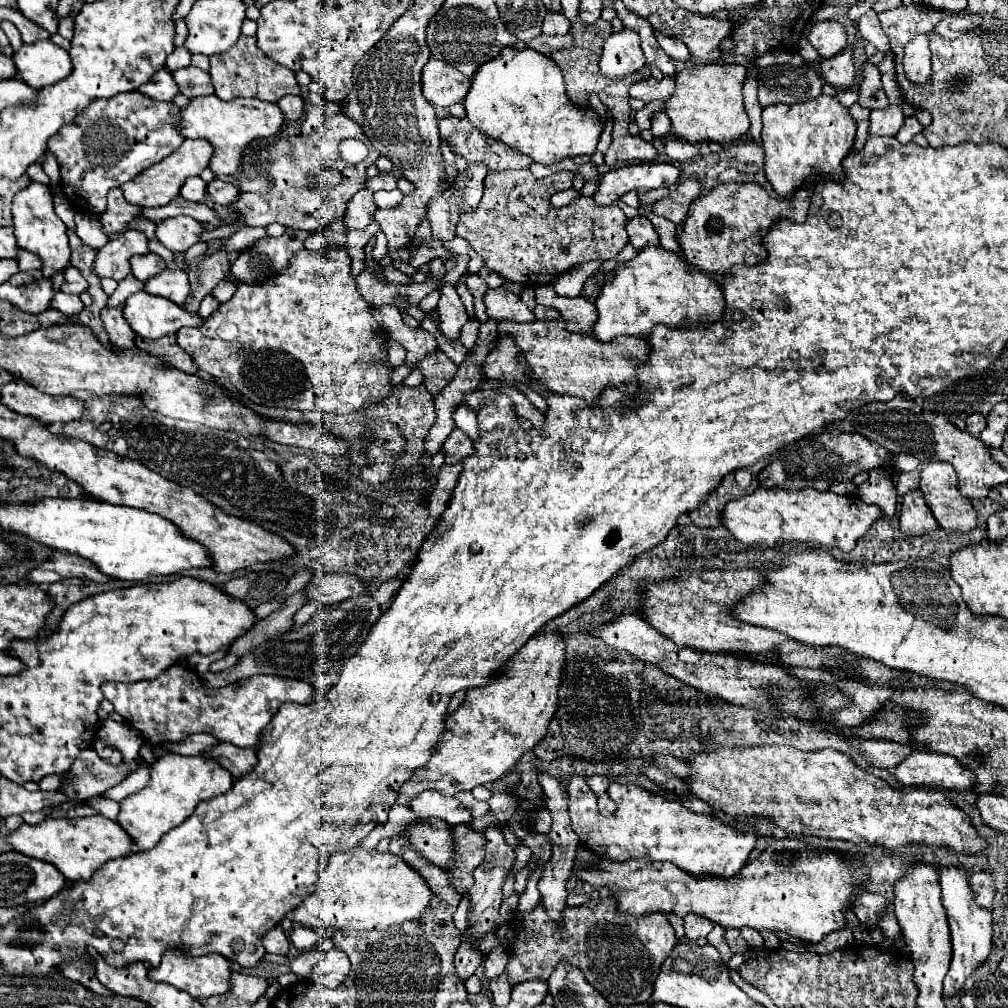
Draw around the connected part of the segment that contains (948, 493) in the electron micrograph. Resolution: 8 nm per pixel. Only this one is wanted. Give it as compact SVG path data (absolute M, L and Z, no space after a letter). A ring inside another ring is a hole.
M930 462L922 468L920 478L920 490L942 528L960 532L976 528L976 510L958 490L954 466L946 462Z

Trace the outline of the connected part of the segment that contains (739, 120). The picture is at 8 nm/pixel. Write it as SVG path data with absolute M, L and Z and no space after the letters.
M706 64L676 72L676 90L666 100L666 114L672 120L676 136L700 144L700 142L736 142L750 130L750 118L744 108L742 84L746 68L740 64Z

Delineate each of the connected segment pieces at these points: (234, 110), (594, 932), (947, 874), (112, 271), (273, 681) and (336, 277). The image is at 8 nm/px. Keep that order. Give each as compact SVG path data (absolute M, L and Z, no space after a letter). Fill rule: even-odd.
M218 96L194 98L190 106L182 108L182 134L186 138L206 138L214 144L216 154L210 160L210 168L216 176L238 176L242 174L244 150L252 140L274 138L284 124L284 114L278 104L260 102L254 98L236 98L224 102Z
M594 898L576 908L562 910L562 924L548 916L548 910L538 904L526 914L518 914L510 928L514 930L508 950L506 976L508 982L520 984L526 980L548 980L560 962L570 962L580 968L584 978L594 986L610 1004L632 1006L648 1002L654 978L676 944L674 928L666 914L654 912L632 916L618 908L618 898ZM636 938L640 944L636 944Z
M940 866L938 868L942 886L942 904L948 914L950 936L952 936L952 962L944 978L944 996L954 996L964 980L988 958L992 950L992 914L990 910L976 904L976 894L968 880L968 870L962 866Z
M126 230L124 234L112 236L112 240L98 250L94 272L100 278L108 276L120 282L122 278L128 276L130 258L134 254L146 254L146 252L150 252L146 234L140 230Z
M174 664L158 678L142 680L134 684L106 682L102 686L106 700L114 704L114 710L136 728L150 744L182 742L190 734L208 732L222 742L230 742L242 748L256 748L262 738L262 730L276 716L284 702L308 704L314 696L314 686L306 680L292 680L286 676L256 674L230 686L212 690L206 688L188 664Z
M344 248L340 250L328 250L326 254L314 254L310 250L300 250L296 254L296 258L290 260L290 266L286 270L286 274L280 274L278 278L272 278L270 282L264 284L240 284L236 294L232 296L230 302L220 304L220 308L206 320L204 326L198 328L182 328L176 334L176 342L180 348L184 348L194 364L210 374L216 380L226 380L226 384L240 392L244 398L248 398L254 404L262 404L262 406L278 406L278 408L294 408L294 410L320 410L320 412L330 412L330 414L350 414L356 412L364 406L364 402L368 398L374 396L388 396L392 390L390 384L390 364L388 364L388 352L386 352L386 334L384 330L378 326L378 322L372 318L370 312L370 304L360 296L360 292L356 290L356 282L350 274L350 258L346 254Z

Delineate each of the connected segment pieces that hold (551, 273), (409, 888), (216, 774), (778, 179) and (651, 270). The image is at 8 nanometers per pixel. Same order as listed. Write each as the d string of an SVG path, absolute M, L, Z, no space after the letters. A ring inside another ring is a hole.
M506 170L506 172L488 172L484 180L484 196L476 210L462 212L456 234L466 238L470 246L484 258L486 266L510 282L518 282L526 288L536 288L552 284L562 272L580 266L590 260L608 260L614 258L626 244L626 216L618 206L598 206L592 198L576 198L564 208L552 208L550 196L558 190L572 188L574 174L562 170L548 178L536 180L530 170Z
M362 846L352 848L350 852L336 852L328 858L326 868L320 874L320 882L316 892L302 902L294 910L294 920L302 926L310 928L352 928L352 930L386 930L394 924L402 924L408 920L420 920L424 912L430 908L434 892L418 870L406 864L400 856L380 854L376 850L366 850Z
M164 754L150 768L150 782L136 794L120 802L118 824L134 838L140 850L154 848L160 838L182 824L194 808L232 788L232 774L224 770L212 756L182 756Z
M818 96L816 100L794 104L794 106L768 106L762 112L762 148L764 148L764 170L768 182L776 194L790 196L806 186L806 178L846 178L842 160L852 152L856 122L848 108L844 108L834 96Z
M648 246L636 258L616 268L612 282L604 282L596 298L598 322L594 334L602 342L612 342L620 334L646 338L658 324L668 328L708 328L712 322L722 320L724 306L722 288L708 274L690 266L676 252Z

